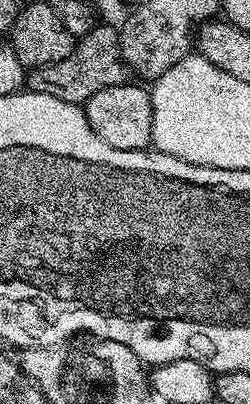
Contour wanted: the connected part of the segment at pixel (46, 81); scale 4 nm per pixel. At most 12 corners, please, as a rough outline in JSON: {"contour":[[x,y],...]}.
{"contour":[[99,25],[64,61],[29,68],[36,93],[85,105],[127,82],[117,30]]}

